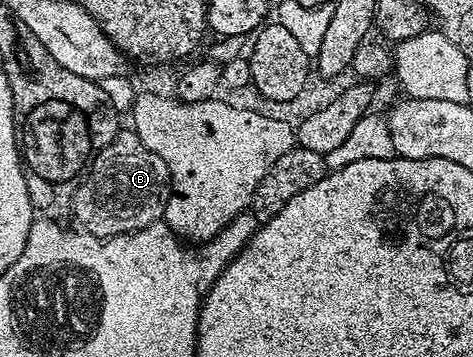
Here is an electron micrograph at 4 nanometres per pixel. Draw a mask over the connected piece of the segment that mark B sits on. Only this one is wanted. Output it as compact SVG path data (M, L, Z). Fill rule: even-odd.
M122 129L111 143L99 146L88 164L84 180L76 187L72 219L98 239L132 235L150 223L159 222L170 196L170 170L165 161L140 141L133 130Z

